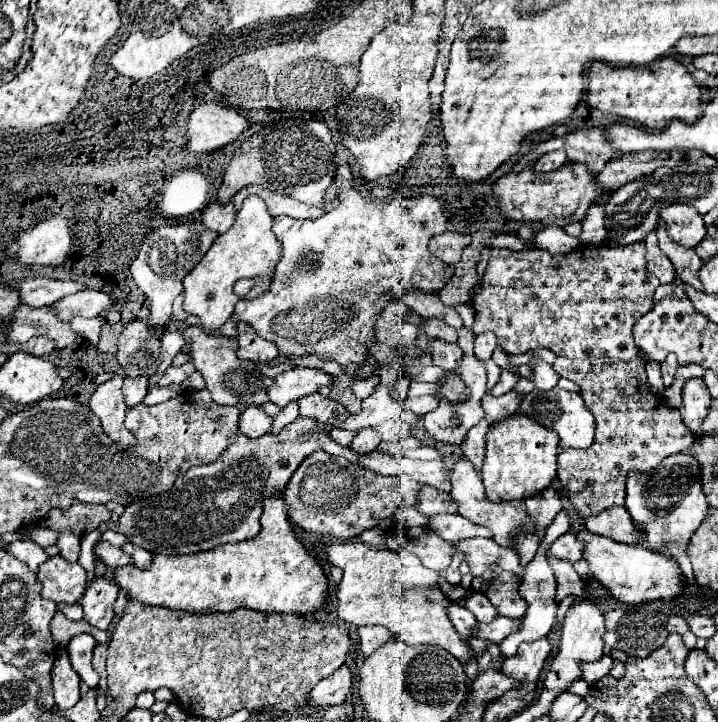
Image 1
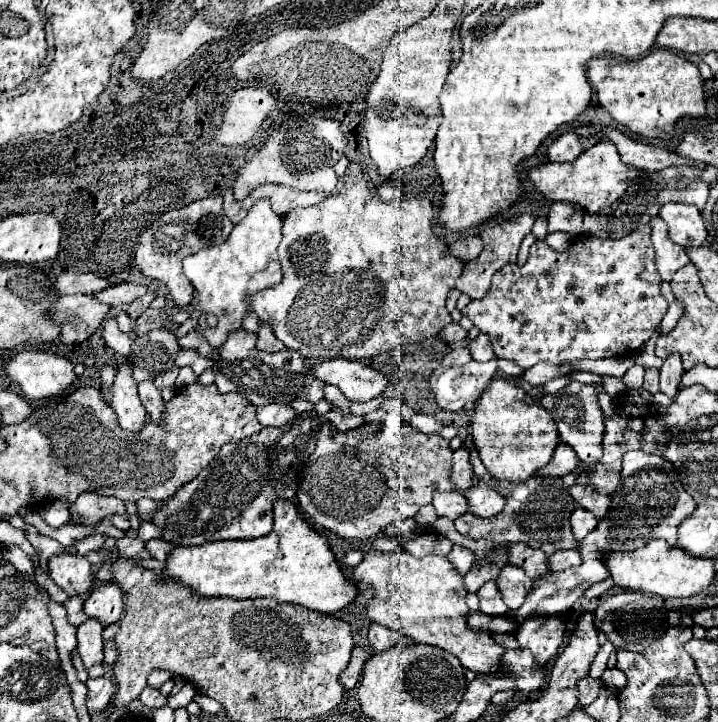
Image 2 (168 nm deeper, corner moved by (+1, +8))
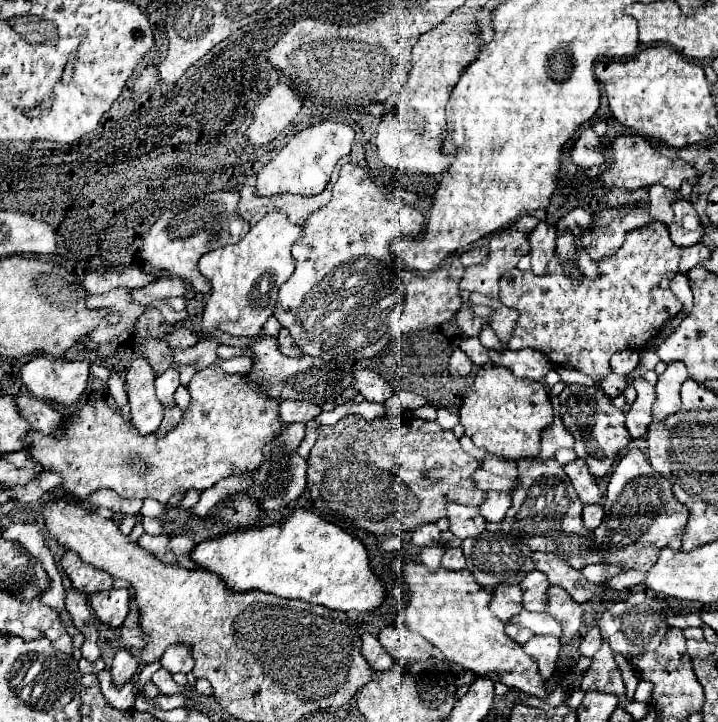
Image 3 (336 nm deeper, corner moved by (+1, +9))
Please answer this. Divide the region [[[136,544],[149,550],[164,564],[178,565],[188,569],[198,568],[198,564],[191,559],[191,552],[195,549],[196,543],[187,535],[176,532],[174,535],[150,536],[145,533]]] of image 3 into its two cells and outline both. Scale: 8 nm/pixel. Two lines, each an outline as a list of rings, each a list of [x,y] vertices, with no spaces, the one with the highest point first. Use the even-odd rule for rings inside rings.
[[[179,532],[172,535],[169,541],[169,549],[177,557],[178,566],[188,569],[198,568],[198,564],[194,563],[191,559],[191,552],[195,549],[195,540],[187,535],[182,535]]]
[[[145,533],[136,544],[139,544],[145,550],[149,550],[158,560],[163,561],[164,564],[178,565],[177,557],[169,549],[171,537],[172,535],[150,536]]]

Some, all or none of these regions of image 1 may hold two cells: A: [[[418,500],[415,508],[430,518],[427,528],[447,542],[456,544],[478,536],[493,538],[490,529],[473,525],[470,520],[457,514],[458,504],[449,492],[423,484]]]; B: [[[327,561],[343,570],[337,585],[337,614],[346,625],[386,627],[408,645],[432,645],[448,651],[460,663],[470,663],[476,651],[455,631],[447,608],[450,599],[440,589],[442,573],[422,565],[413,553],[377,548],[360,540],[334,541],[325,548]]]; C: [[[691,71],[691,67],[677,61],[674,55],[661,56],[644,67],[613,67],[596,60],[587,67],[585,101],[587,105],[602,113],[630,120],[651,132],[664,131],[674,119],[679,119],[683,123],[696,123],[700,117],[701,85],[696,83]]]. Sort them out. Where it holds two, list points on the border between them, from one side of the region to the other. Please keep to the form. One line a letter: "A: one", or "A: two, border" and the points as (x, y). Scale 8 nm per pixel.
A: two, border (456, 514), (439, 513), (429, 517)
B: one
C: one

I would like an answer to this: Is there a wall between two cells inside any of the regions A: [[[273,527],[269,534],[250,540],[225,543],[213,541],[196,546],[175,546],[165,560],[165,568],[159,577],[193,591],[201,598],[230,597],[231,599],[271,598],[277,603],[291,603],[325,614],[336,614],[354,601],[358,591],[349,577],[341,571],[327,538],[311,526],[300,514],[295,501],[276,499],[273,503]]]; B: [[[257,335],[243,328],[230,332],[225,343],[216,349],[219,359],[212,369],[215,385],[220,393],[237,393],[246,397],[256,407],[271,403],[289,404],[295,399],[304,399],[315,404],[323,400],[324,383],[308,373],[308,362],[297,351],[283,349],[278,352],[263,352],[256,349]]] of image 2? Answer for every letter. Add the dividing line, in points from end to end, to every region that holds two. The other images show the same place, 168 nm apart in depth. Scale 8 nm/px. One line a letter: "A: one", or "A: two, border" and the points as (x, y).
A: one
B: one

